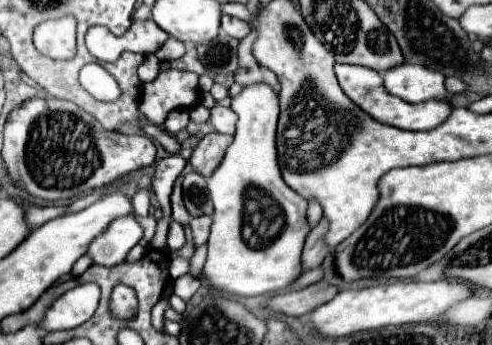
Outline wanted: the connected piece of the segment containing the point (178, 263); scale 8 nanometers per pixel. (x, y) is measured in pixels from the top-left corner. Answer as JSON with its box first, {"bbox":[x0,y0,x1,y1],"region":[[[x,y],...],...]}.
{"bbox":[169,257,189,277],"region":[[[171,257],[169,275],[171,277],[181,277],[181,275],[187,275],[187,273],[189,273],[189,259],[185,259],[185,257]]]}

